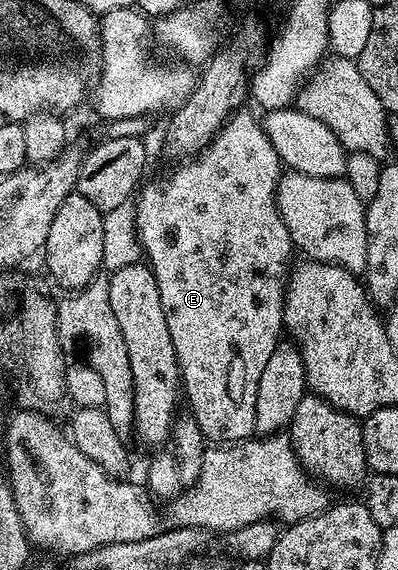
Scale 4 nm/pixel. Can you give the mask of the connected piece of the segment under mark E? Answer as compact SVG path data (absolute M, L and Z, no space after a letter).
M238 111L225 122L215 139L200 153L190 156L174 173L166 175L162 181L146 180L140 186L135 197L137 211L137 240L141 243L144 260L152 269L157 286L161 306L165 308L167 331L171 331L171 343L177 356L177 370L181 373L183 393L189 396L188 408L199 423L203 435L213 443L236 443L248 441L255 433L255 391L259 391L259 375L263 375L263 367L267 367L267 359L275 351L277 342L282 340L285 323L285 287L291 272L289 260L295 254L295 246L289 228L277 210L277 180L281 178L283 164L271 140L262 129L262 122L246 111Z

